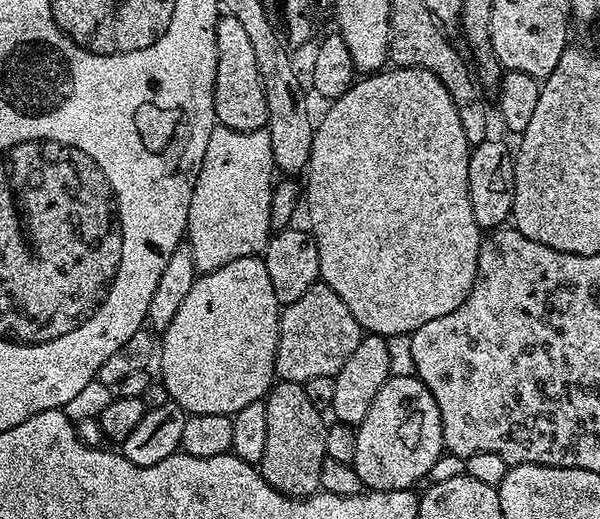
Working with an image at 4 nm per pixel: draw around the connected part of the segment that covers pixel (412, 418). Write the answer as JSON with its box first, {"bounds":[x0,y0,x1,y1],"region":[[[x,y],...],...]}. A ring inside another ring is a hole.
{"bounds":[355,375,445,492],"region":[[[416,375],[389,377],[385,386],[377,390],[377,398],[373,398],[369,414],[365,414],[355,433],[357,478],[361,478],[364,489],[372,492],[414,489],[414,484],[431,472],[433,464],[445,452],[437,402],[433,402],[433,394],[429,394]]]}

